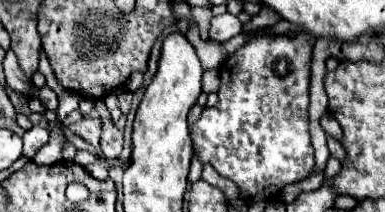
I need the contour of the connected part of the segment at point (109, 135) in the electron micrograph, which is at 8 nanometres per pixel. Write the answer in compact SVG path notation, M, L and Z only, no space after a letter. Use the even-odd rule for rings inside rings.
M103 100L95 101L95 110L102 120L101 152L107 160L115 160L123 148L123 132L117 130Z

